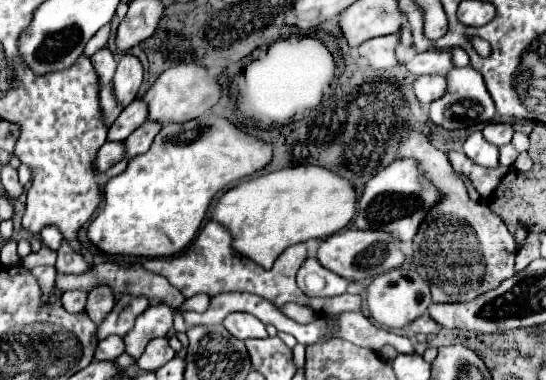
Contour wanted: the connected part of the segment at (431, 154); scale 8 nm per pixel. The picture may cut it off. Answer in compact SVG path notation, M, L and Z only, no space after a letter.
M410 132L402 136L398 158L416 158L424 174L448 198L432 208L414 236L414 264L432 290L432 302L468 302L494 290L504 278L516 274L514 236L486 202L472 202L464 184L454 176L448 156L436 150L426 136Z

